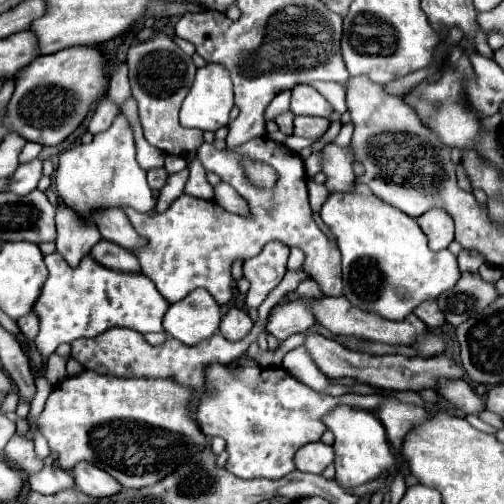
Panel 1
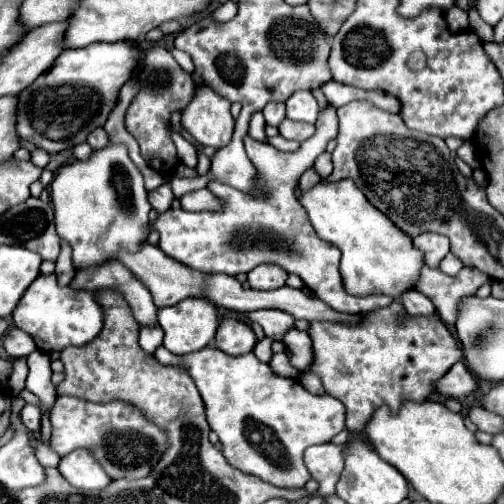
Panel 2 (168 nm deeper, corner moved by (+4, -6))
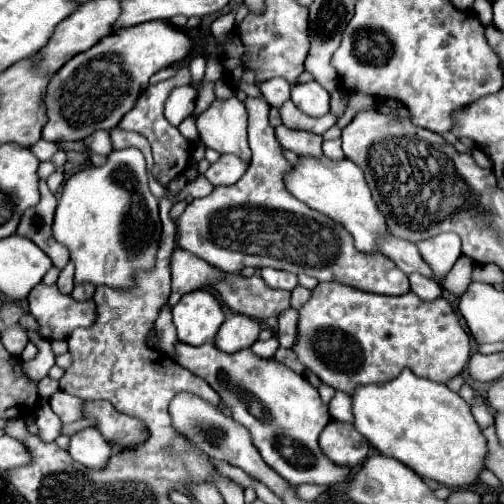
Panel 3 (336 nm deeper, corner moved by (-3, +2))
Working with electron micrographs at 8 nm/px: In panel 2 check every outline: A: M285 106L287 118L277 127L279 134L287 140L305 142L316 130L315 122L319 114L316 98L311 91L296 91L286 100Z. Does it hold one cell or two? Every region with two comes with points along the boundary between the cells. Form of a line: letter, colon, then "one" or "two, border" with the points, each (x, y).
A: two, border (287, 118), (301, 121), (314, 124)

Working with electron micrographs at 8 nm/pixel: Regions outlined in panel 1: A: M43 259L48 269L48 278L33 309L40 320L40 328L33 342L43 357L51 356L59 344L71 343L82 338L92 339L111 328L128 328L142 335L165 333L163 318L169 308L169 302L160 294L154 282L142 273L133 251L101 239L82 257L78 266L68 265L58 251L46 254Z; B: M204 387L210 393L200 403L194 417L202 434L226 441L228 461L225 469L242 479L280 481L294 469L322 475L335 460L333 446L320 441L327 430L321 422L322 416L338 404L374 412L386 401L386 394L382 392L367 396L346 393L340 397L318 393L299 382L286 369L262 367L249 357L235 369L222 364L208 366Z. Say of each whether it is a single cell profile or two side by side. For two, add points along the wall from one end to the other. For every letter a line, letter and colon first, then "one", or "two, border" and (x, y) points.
A: two, border (89, 252), (96, 261), (107, 267), (120, 271), (141, 271)
B: two, border (319, 441), (305, 443), (295, 452), (292, 459), (295, 468)

